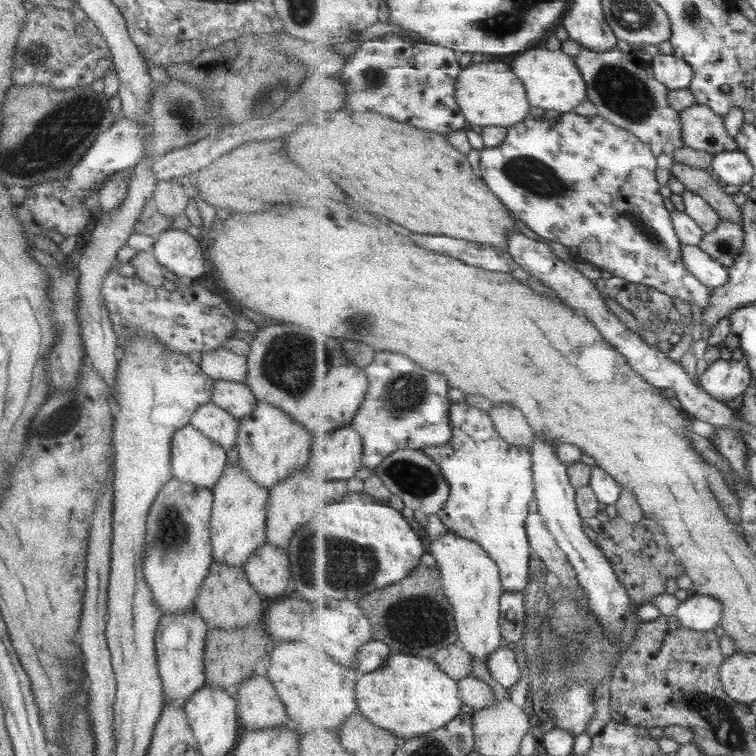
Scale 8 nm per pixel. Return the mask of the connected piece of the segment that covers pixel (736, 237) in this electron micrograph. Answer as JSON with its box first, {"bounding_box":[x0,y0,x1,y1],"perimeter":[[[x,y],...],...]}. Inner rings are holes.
{"bounding_box":[700,219,745,267],"perimeter":[[[722,219],[715,232],[706,233],[700,247],[726,267],[736,264],[745,246],[745,229],[739,221]]]}

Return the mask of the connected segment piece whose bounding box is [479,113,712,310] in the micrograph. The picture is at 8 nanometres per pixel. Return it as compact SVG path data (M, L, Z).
M569 113L562 114L560 117L550 120L529 116L526 120L523 120L523 122L509 127L507 138L505 138L499 146L491 148L485 147L479 151L479 155L483 181L491 188L495 195L507 205L507 208L513 215L538 236L563 244L563 246L570 248L571 252L581 261L591 264L600 271L606 270L612 273L613 277L617 276L625 278L625 280L635 284L641 283L651 286L657 290L661 290L661 292L665 292L665 294L669 294L669 296L673 298L683 300L687 305L691 304L691 306L693 306L693 304L695 304L700 307L701 310L705 310L705 308L709 306L712 288L704 285L702 281L697 279L697 277L685 267L682 241L674 226L672 212L669 212L669 210L665 208L663 194L659 192L659 182L657 182L657 174L655 174L658 167L658 157L651 151L651 147L639 139L638 136L635 136L635 133L632 133L630 129L613 124L600 115L587 117L580 116L576 113Z

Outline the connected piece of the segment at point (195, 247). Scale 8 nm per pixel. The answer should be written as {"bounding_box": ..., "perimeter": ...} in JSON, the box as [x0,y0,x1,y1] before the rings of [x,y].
{"bounding_box":[150,229,204,278],"perimeter":[[[165,229],[154,239],[150,251],[157,263],[175,276],[197,278],[204,272],[204,257],[201,242],[185,229]]]}

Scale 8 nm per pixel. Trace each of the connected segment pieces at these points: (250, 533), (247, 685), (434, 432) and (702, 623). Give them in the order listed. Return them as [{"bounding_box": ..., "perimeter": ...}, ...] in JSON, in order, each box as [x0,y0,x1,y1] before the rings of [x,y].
[{"bounding_box":[210,462,268,567],"perimeter":[[[238,462],[225,464],[221,476],[211,486],[210,542],[214,560],[227,566],[242,567],[247,556],[265,543],[268,489],[255,484]]]},{"bounding_box":[236,674,293,732],"perimeter":[[[253,674],[237,684],[236,707],[239,722],[246,732],[285,726],[285,722],[293,727],[273,686],[263,676]]]},{"bounding_box":[352,351,453,471],"perimeter":[[[381,351],[366,367],[371,390],[366,394],[352,426],[363,438],[363,464],[374,471],[393,452],[425,450],[446,445],[453,436],[450,384],[443,374],[429,372],[403,353]]]},{"bounding_box":[675,594,723,632],"perimeter":[[[690,594],[678,605],[675,615],[687,628],[701,632],[713,630],[723,620],[723,604],[708,595]]]}]

